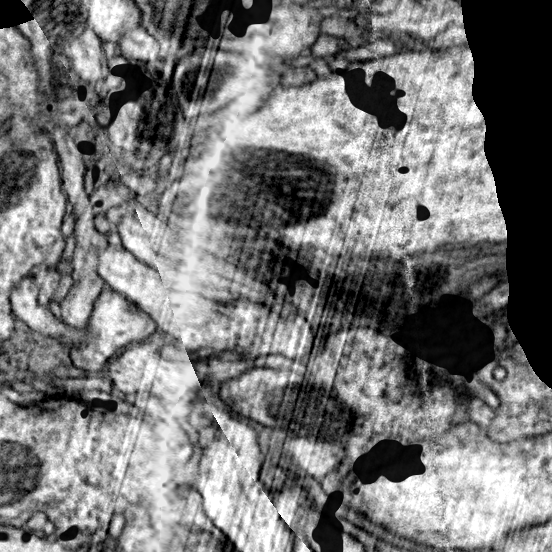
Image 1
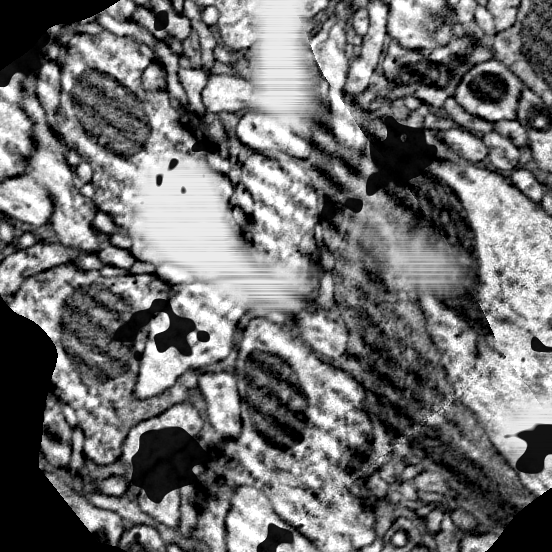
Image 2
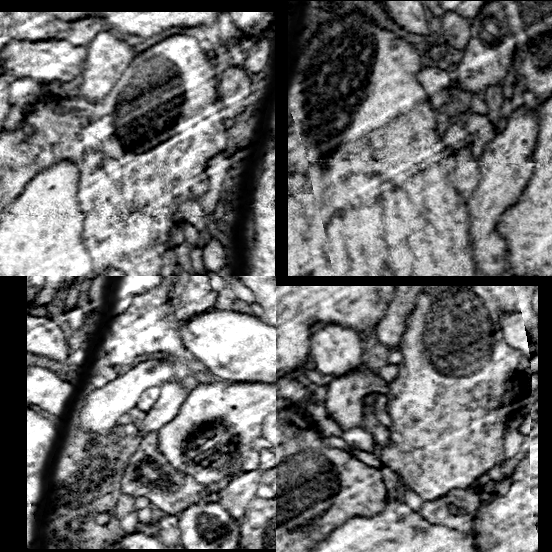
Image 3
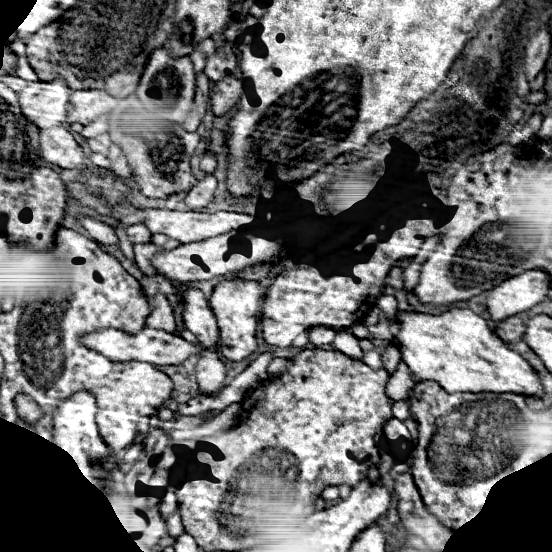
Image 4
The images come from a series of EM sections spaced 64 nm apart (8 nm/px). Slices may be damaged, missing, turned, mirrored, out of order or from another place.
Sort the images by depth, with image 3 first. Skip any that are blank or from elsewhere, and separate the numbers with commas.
3, 2, 4, 1

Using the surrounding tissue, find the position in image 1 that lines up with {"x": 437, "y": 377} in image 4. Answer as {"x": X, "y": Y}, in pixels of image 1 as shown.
{"x": 207, "y": 495}

